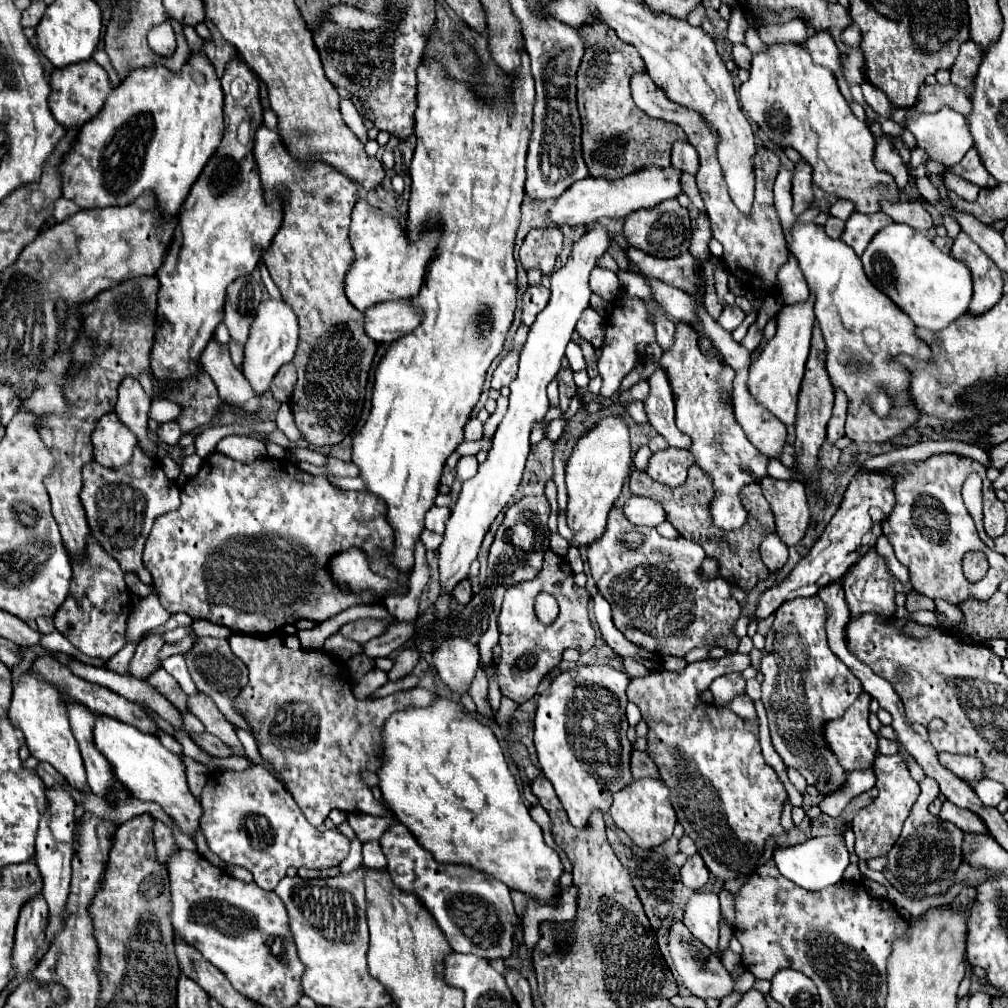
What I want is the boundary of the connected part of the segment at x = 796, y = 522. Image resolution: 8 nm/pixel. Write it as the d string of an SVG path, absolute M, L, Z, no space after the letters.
M770 476L760 478L758 484L772 508L776 534L788 548L796 546L810 522L806 488L796 480L774 480Z

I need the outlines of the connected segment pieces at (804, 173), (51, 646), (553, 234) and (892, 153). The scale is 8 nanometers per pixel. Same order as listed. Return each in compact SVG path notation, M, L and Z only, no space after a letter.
M800 160L794 164L792 174L792 212L800 216L804 210L814 206L816 198L812 192L812 166L806 160Z
M54 630L49 634L44 634L40 639L40 646L49 652L62 652L68 655L72 655L77 660L85 664L90 664L96 667L102 667L105 661L99 658L92 658L85 654L82 654L78 649L72 646L63 634L60 634L58 630Z
M558 226L534 228L520 246L520 262L524 268L540 268L544 274L554 272L558 252L562 250L562 232Z
M886 136L876 138L874 162L876 162L878 170L884 170L884 172L888 172L888 174L894 176L898 188L906 188L906 184L910 182L908 170L906 170L906 166L902 164L902 158L900 158L900 154L898 154L898 148L896 148Z

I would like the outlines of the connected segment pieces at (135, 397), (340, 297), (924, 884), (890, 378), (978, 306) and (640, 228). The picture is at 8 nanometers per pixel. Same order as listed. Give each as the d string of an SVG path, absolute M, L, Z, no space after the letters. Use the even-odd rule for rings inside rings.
M126 378L118 388L118 400L114 406L116 416L124 426L128 426L140 440L142 450L152 458L158 456L158 447L148 442L148 408L150 398L142 390L136 378Z
M262 126L256 132L254 158L260 168L260 180L266 198L284 198L282 226L276 232L270 248L264 250L262 260L274 284L280 288L282 300L286 300L298 316L300 326L298 350L292 360L298 370L298 382L290 400L290 408L294 414L294 422L306 442L314 446L334 446L342 442L360 420L368 372L378 350L378 344L372 338L368 338L364 330L364 314L350 306L344 294L344 276L346 270L350 270L350 262L354 260L354 252L348 242L348 226L352 208L358 200L358 188L342 172L334 170L324 162L298 162L282 144L278 132L268 130L266 126Z
M924 778L920 782L920 790L922 792L920 792L916 804L912 806L908 820L904 822L898 842L888 852L888 864L882 870L886 880L898 892L902 892L904 896L910 896L910 898L924 898L924 896L946 892L954 884L952 882L954 872L962 862L960 846L962 846L964 832L960 828L956 828L954 824L942 822L938 816L932 816L928 812L928 804L940 796L938 782L934 782L934 778Z
M812 222L810 224L796 224L792 228L792 254L798 258L800 270L806 276L808 288L816 296L814 314L820 324L820 330L822 330L822 336L826 342L826 350L828 350L826 352L828 378L830 378L832 386L840 388L848 398L846 436L854 442L886 442L886 440L906 432L912 424L916 424L920 414L918 414L918 410L914 410L914 404L910 402L912 374L900 362L896 362L896 356L910 354L912 358L920 360L920 362L932 362L934 356L932 356L930 346L922 338L918 338L916 326L910 322L910 318L906 318L906 314L902 314L894 306L894 302L890 302L890 298L886 298L866 278L862 262L854 254L854 250L850 250L850 246L846 246L842 240L830 240L822 226L816 226ZM876 390L886 392L894 400L894 406L892 406L890 414L886 414L886 418L874 414L874 410L870 406L870 398L876 394Z
M960 232L954 240L950 254L960 262L966 262L974 278L974 298L968 306L968 314L982 314L990 310L1002 296L1002 272L998 266L964 232Z
M664 200L662 204L658 204L654 208L642 208L638 212L628 214L624 228L622 228L622 236L626 238L626 242L632 248L638 248L650 256L674 258L688 250L690 234L692 234L690 230L692 230L692 224L690 224L688 210L682 208L678 204L678 200Z

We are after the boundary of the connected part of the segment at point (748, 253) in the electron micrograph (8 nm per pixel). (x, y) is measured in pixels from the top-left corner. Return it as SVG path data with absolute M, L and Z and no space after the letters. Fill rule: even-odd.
M646 72L634 74L630 84L632 84L632 98L642 112L646 112L652 118L662 118L662 120L678 124L686 132L688 142L698 150L700 170L696 174L696 182L698 182L698 188L700 188L700 194L704 198L706 212L708 212L708 218L710 218L710 224L712 224L712 236L724 246L722 264L726 266L726 270L730 270L730 274L740 278L748 288L771 290L778 281L778 268L788 260L786 240L784 240L784 234L782 234L782 228L780 228L780 222L778 222L778 214L774 210L774 200L772 200L772 186L774 186L776 172L780 168L778 156L768 148L758 148L756 158L754 158L756 160L754 208L752 208L750 216L744 216L728 196L726 182L724 182L724 176L722 176L722 168L720 168L718 158L716 158L716 134L710 134L704 118L698 112L668 100L666 94L652 82L652 78Z

